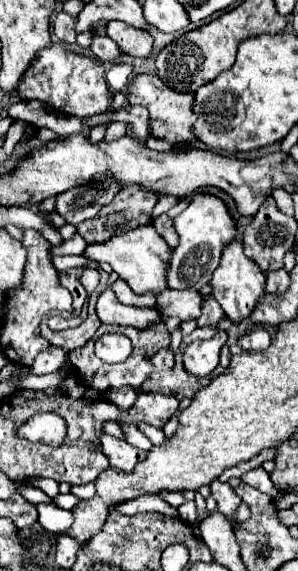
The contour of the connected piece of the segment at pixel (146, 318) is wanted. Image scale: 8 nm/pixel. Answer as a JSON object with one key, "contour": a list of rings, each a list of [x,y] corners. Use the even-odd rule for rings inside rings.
{"contour":[[[112,288],[104,290],[98,296],[96,302],[96,314],[102,324],[116,324],[116,326],[134,326],[134,328],[146,328],[154,320],[160,318],[158,310],[152,308],[136,308],[136,306],[126,306],[120,304]]]}

